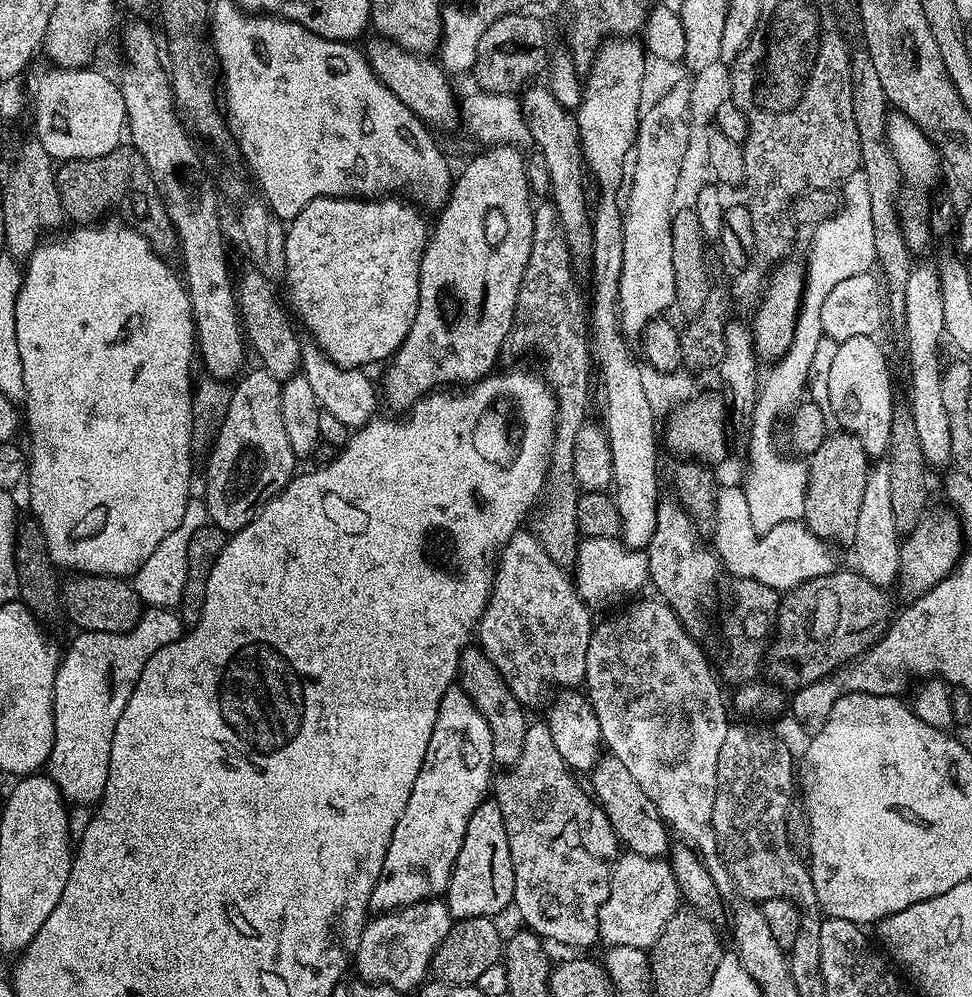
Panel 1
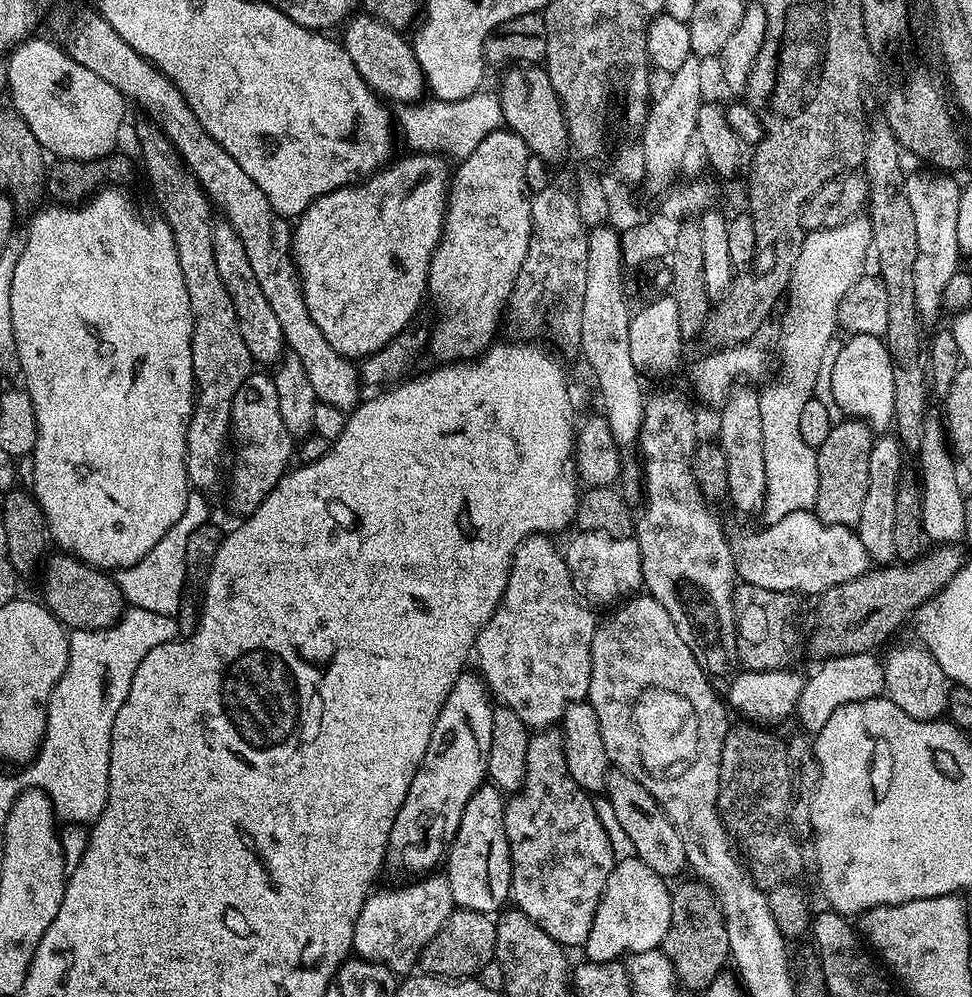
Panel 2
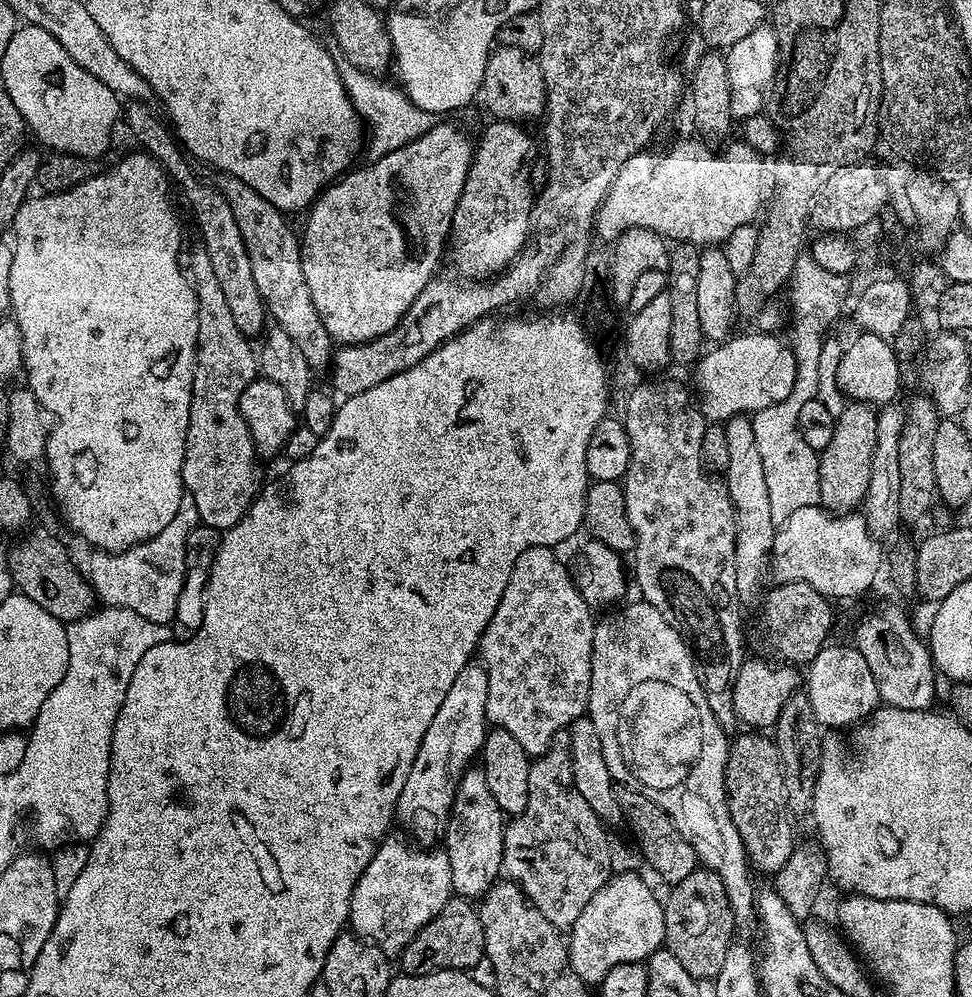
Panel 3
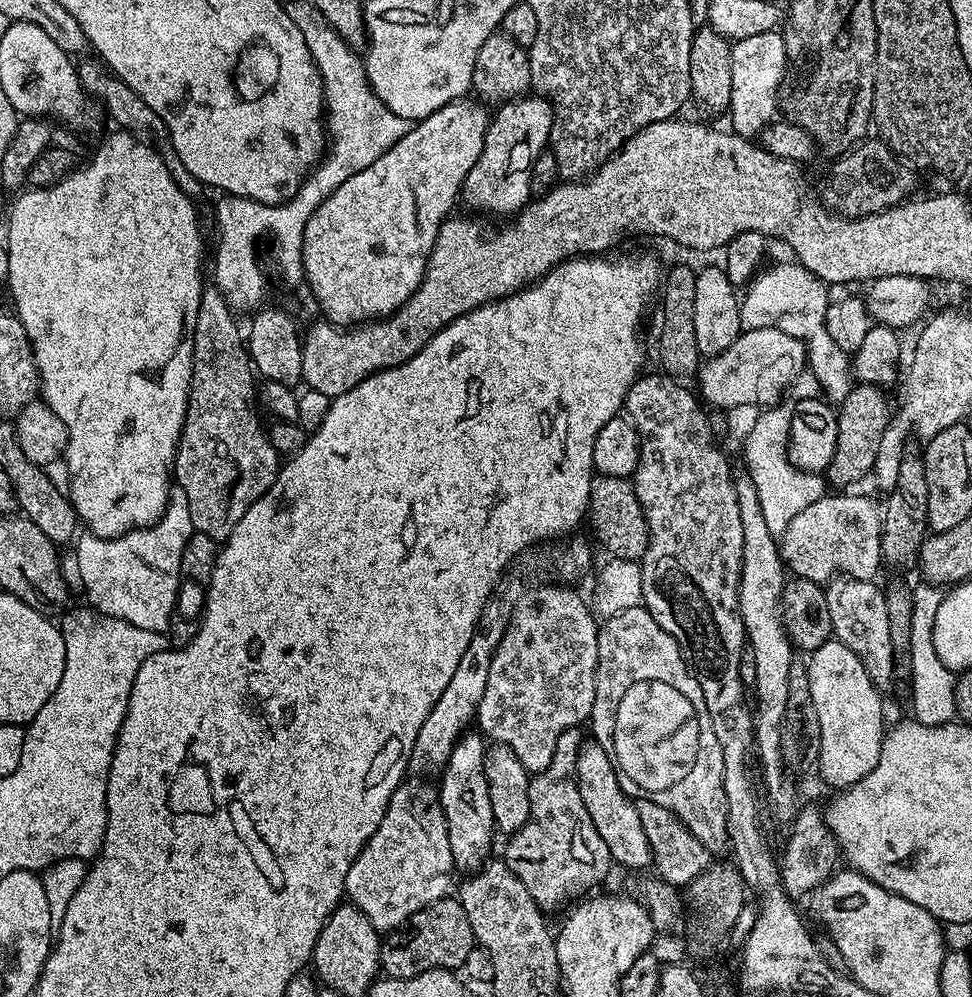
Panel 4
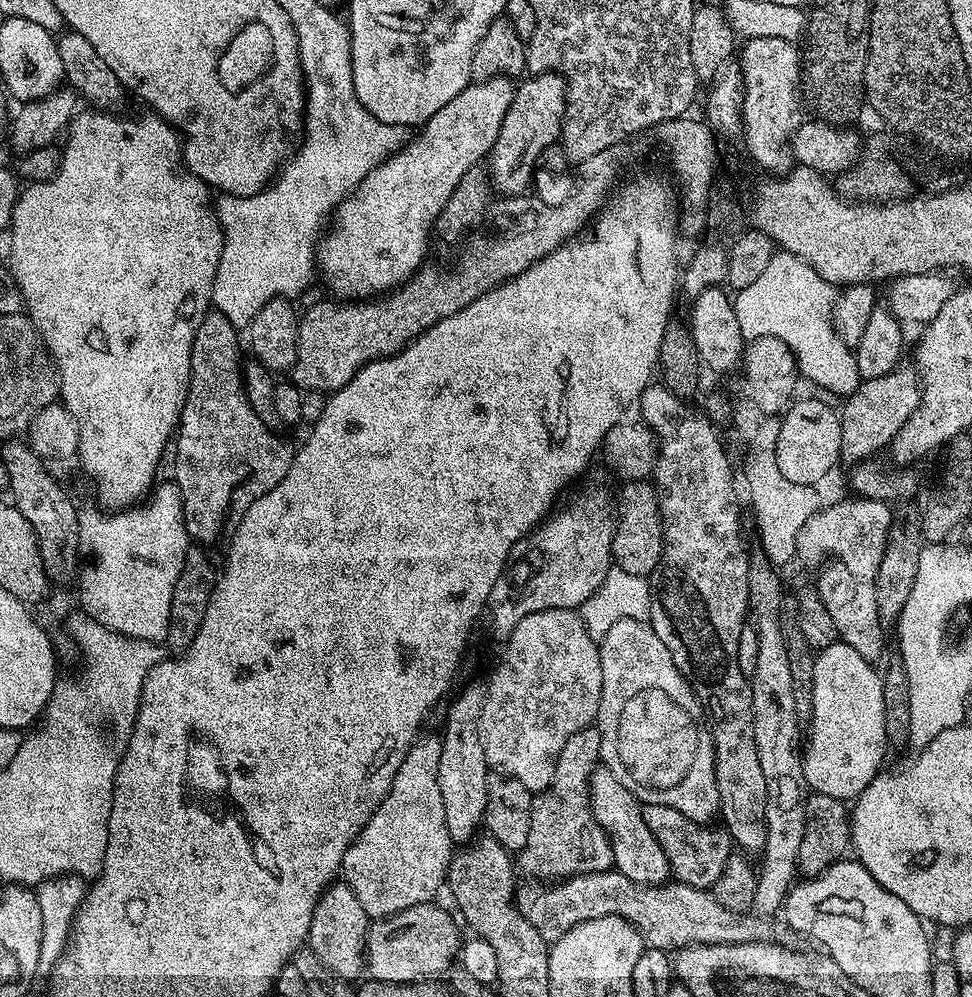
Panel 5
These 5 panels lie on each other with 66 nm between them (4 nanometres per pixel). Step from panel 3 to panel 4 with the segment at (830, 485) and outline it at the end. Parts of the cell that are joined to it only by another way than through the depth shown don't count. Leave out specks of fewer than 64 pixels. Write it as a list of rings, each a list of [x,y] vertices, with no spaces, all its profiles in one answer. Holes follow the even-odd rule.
[[[857,383],[838,405],[838,446],[826,469],[826,480],[829,485],[856,484],[864,475],[867,477],[871,473],[874,458],[878,458],[882,434],[886,434],[886,426],[894,411],[893,405],[888,405],[888,396],[884,392],[887,391],[875,384]]]

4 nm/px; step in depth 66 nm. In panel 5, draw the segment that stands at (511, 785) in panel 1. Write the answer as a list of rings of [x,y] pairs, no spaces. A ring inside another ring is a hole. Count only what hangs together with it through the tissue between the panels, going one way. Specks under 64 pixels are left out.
[[[595,726],[578,730],[562,746],[550,786],[532,802],[530,838],[526,838],[526,846],[518,854],[518,868],[528,875],[525,877],[536,882],[556,882],[570,876],[606,872],[613,867],[608,835],[594,818],[588,797],[592,771],[600,763],[600,730]]]

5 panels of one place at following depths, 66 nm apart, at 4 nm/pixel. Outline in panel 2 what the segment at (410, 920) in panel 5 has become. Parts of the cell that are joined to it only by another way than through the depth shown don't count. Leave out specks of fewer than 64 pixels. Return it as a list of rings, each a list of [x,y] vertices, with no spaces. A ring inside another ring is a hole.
[[[456,908],[450,918],[426,942],[420,952],[418,968],[421,973],[430,976],[446,976],[449,978],[472,978],[480,973],[496,955],[496,920],[487,912],[475,912],[465,908]]]

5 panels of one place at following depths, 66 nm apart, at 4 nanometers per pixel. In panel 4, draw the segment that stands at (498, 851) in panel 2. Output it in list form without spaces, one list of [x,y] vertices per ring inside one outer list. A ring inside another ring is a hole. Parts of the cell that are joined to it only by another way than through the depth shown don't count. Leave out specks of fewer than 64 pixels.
[[[469,730],[460,737],[439,773],[438,799],[448,827],[452,863],[464,874],[480,871],[493,855],[492,836],[496,823],[494,810],[490,810],[490,790],[484,773],[485,751],[485,737],[479,731]]]

